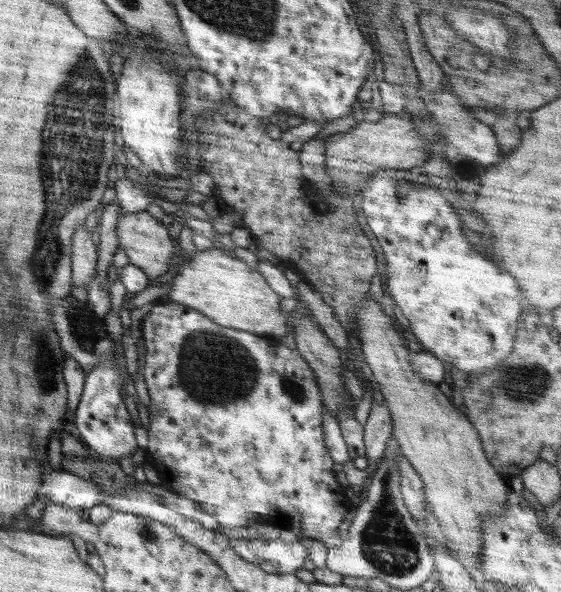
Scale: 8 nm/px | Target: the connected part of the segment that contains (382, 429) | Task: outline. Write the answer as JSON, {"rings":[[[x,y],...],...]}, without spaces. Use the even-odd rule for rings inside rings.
{"rings":[[[372,401],[369,417],[366,424],[363,425],[367,461],[370,461],[370,463],[381,461],[392,432],[391,413],[387,405],[379,405],[376,401]]]}

